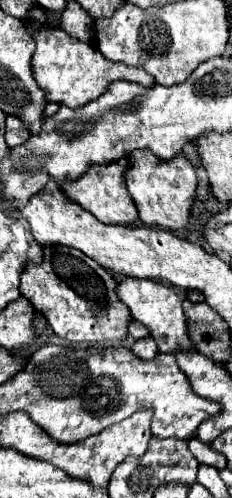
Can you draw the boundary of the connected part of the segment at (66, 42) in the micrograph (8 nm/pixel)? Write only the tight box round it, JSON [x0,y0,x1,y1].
[24,23,154,109]

